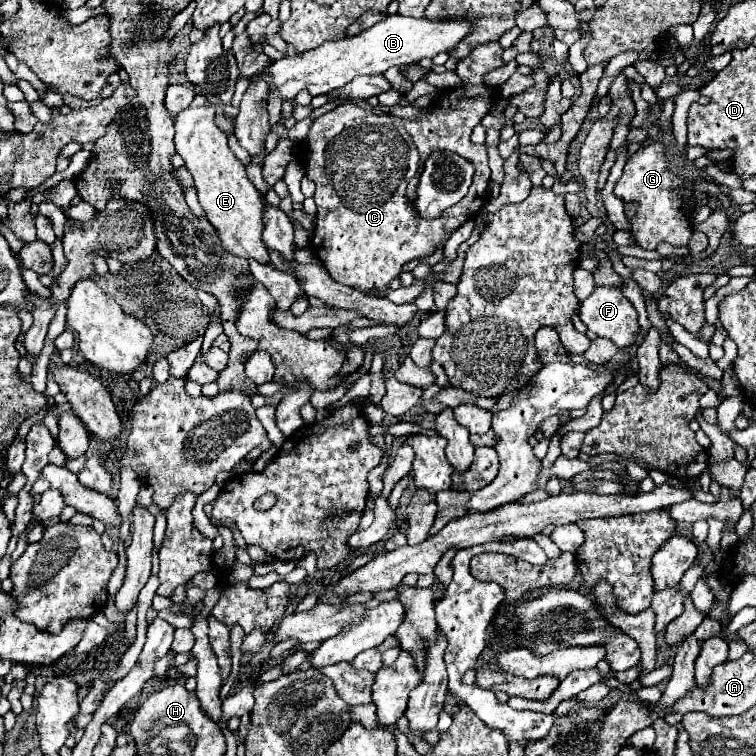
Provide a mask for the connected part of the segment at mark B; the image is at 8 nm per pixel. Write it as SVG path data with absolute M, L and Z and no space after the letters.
M387 15L383 21L355 37L329 41L305 51L299 57L285 57L275 61L269 69L269 75L265 75L265 81L269 87L277 87L281 99L293 99L301 89L307 89L311 95L327 95L335 89L341 89L357 75L383 73L389 67L419 63L425 57L433 59L441 51L449 53L473 31L473 27L475 19L469 15L449 19L413 19L403 15Z

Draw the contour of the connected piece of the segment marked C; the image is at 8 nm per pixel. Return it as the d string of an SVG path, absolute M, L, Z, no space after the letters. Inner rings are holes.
M499 43L479 45L477 49L473 49L469 57L461 59L455 73L465 81L465 85L461 89L441 91L439 100L425 108L427 109L425 119L407 121L385 113L363 111L351 103L341 103L337 109L321 115L311 123L309 135L299 143L303 151L301 163L305 167L305 177L317 185L317 191L313 195L317 203L317 221L315 221L311 251L321 259L321 263L325 265L325 269L335 281L341 281L371 297L381 297L385 291L389 291L389 281L399 277L409 261L421 255L431 255L439 245L445 243L445 239L457 227L473 219L477 211L481 211L481 207L487 203L487 181L491 178L491 170L487 165L487 149L485 145L473 145L469 137L473 127L479 125L481 117L487 115L489 107L493 105L491 99L495 99L495 91L483 85L483 75L503 65L501 53L503 49ZM442 147L473 163L475 167L473 183L469 187L469 193L457 205L449 207L441 217L423 219L419 217L413 205L417 199L419 177L427 157L433 150Z

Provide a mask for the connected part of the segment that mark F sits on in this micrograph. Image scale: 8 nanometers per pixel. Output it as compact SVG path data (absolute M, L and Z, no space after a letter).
M597 285L593 293L579 303L579 319L589 331L611 339L619 349L633 345L639 335L637 311L619 287Z

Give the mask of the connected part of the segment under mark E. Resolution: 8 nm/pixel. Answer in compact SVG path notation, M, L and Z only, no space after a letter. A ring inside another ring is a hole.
M213 105L187 107L175 115L175 151L183 157L185 167L195 179L199 203L211 225L217 229L225 251L267 263L267 247L261 241L261 195L251 181L247 181L243 163L233 155L227 145L227 135L217 127Z

